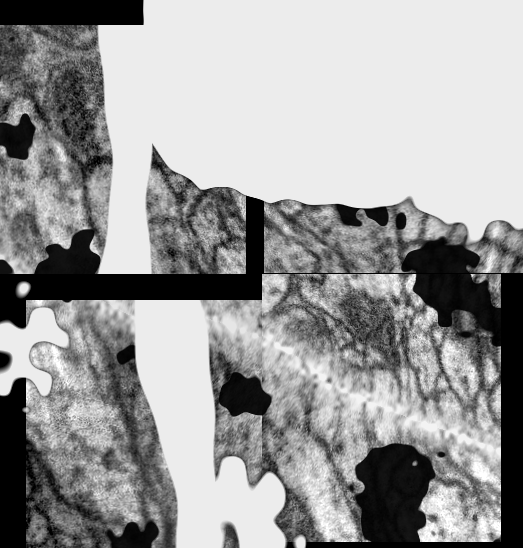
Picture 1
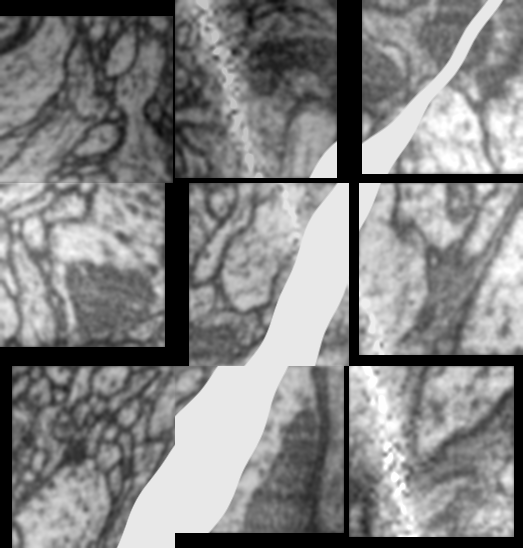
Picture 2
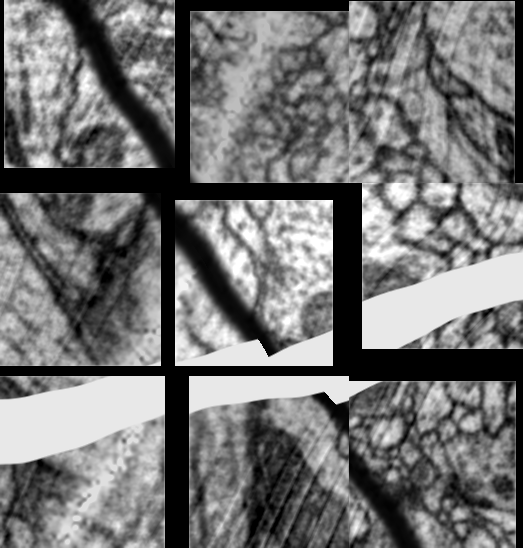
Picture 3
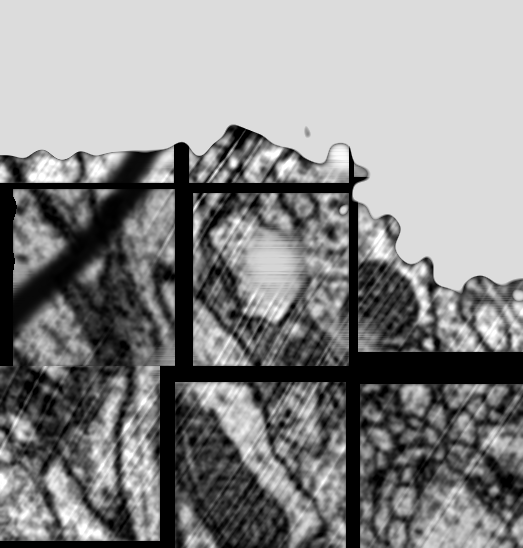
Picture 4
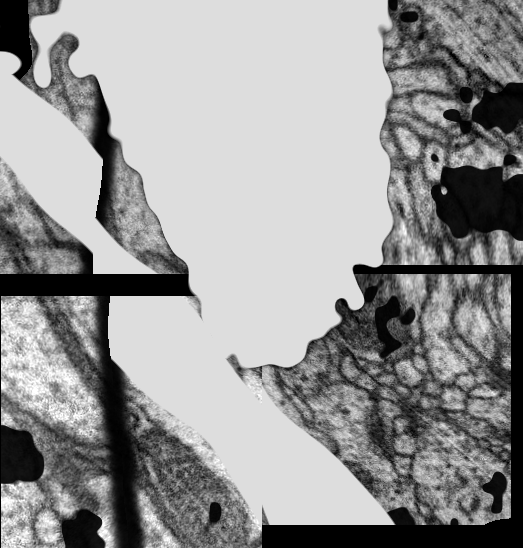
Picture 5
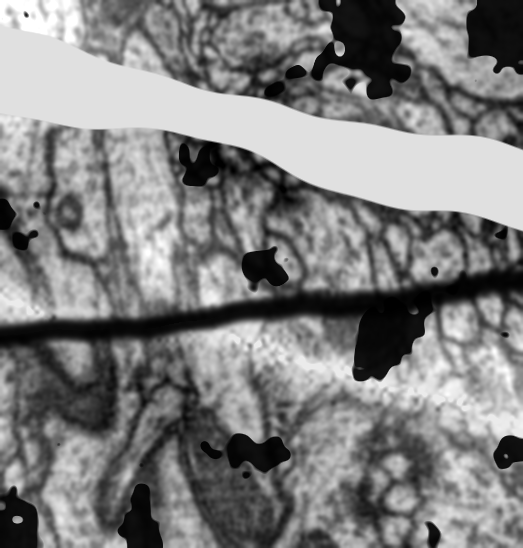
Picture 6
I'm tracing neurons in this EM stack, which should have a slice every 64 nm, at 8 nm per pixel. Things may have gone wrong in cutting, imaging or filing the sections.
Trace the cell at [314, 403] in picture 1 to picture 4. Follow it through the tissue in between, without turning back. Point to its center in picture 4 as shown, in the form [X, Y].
[289, 453]

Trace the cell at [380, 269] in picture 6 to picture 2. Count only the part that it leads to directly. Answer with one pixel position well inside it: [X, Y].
[72, 204]

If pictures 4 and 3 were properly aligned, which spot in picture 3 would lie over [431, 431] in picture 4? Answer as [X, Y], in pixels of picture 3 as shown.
[402, 453]

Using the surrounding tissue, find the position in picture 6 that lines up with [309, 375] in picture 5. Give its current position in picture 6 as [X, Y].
[306, 410]

